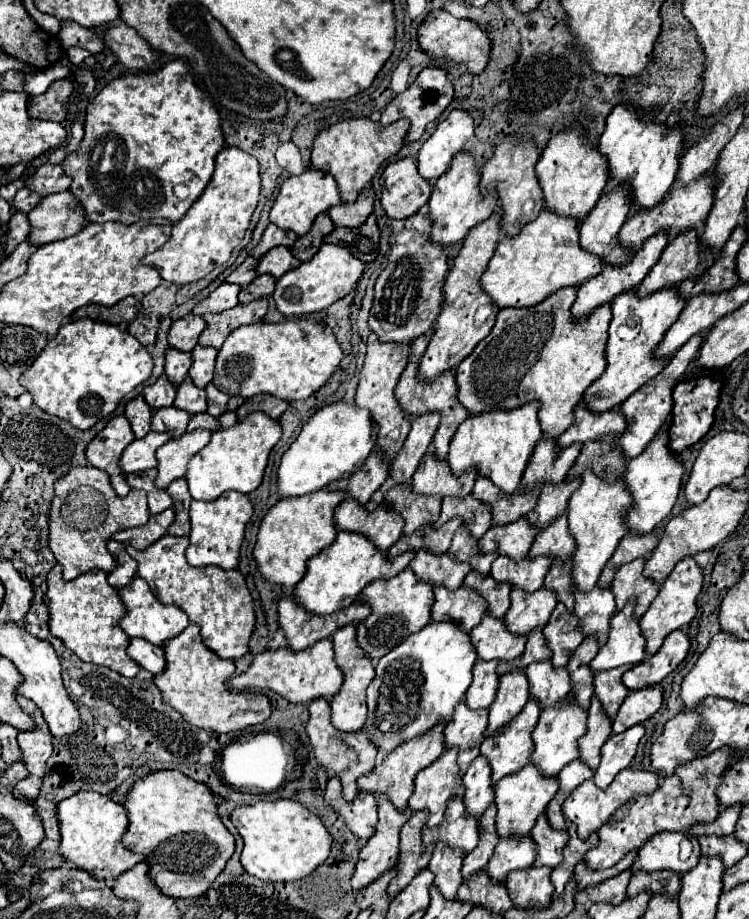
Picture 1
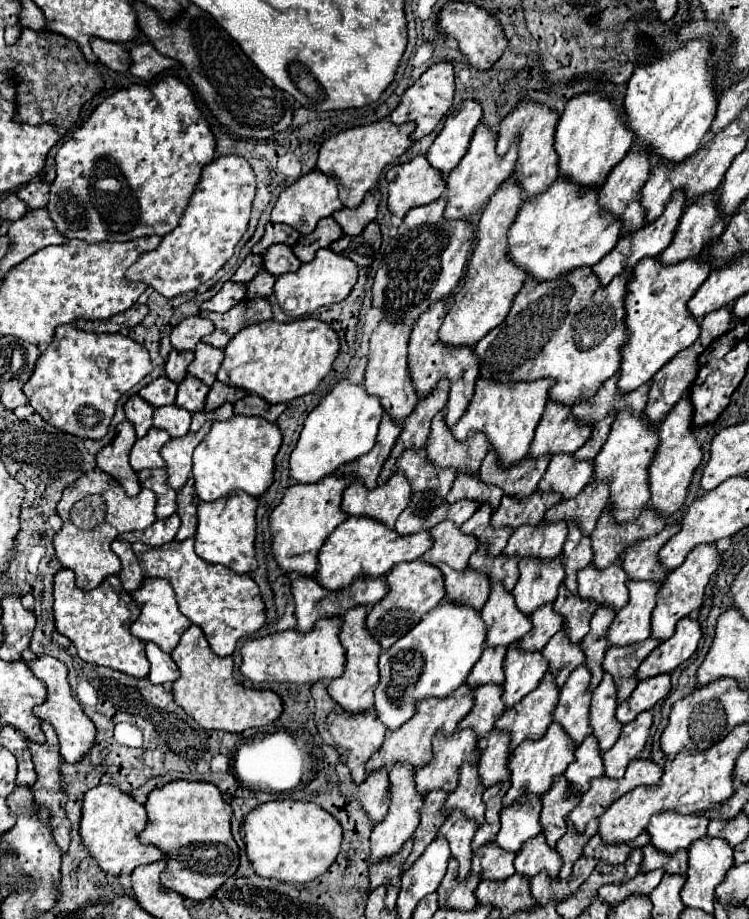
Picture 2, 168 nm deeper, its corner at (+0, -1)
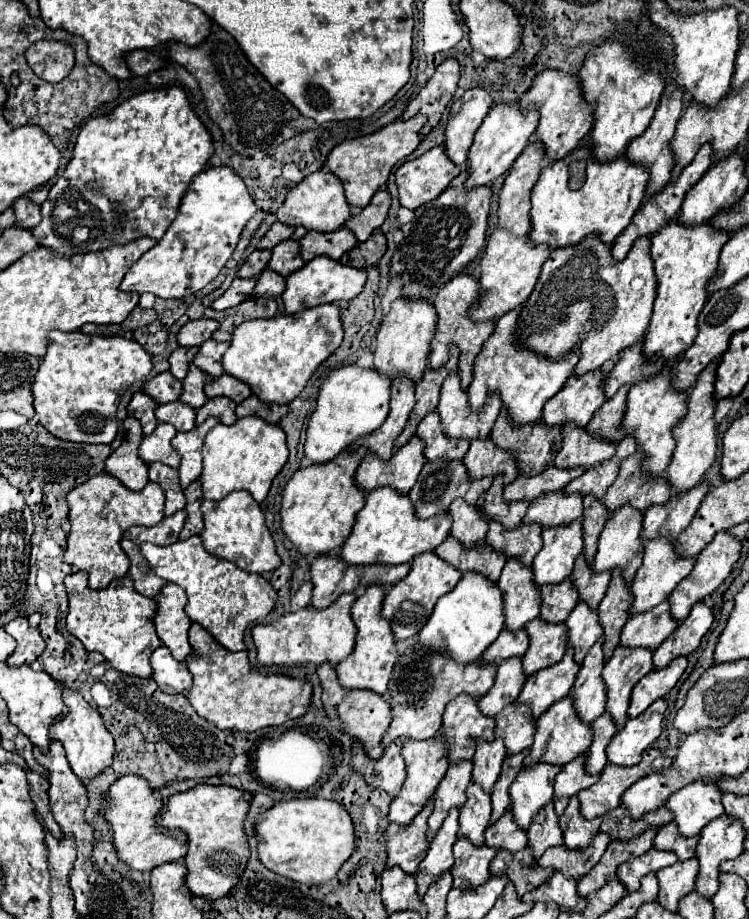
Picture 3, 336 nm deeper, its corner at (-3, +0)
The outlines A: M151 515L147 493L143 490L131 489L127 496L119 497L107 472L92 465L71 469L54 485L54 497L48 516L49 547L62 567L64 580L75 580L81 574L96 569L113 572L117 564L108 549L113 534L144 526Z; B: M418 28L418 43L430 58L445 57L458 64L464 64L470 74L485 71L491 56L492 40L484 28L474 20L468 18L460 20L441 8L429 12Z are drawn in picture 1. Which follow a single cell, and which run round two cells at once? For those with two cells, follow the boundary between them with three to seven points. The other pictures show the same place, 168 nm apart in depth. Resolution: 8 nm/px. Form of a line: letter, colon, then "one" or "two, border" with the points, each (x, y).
A: one
B: one

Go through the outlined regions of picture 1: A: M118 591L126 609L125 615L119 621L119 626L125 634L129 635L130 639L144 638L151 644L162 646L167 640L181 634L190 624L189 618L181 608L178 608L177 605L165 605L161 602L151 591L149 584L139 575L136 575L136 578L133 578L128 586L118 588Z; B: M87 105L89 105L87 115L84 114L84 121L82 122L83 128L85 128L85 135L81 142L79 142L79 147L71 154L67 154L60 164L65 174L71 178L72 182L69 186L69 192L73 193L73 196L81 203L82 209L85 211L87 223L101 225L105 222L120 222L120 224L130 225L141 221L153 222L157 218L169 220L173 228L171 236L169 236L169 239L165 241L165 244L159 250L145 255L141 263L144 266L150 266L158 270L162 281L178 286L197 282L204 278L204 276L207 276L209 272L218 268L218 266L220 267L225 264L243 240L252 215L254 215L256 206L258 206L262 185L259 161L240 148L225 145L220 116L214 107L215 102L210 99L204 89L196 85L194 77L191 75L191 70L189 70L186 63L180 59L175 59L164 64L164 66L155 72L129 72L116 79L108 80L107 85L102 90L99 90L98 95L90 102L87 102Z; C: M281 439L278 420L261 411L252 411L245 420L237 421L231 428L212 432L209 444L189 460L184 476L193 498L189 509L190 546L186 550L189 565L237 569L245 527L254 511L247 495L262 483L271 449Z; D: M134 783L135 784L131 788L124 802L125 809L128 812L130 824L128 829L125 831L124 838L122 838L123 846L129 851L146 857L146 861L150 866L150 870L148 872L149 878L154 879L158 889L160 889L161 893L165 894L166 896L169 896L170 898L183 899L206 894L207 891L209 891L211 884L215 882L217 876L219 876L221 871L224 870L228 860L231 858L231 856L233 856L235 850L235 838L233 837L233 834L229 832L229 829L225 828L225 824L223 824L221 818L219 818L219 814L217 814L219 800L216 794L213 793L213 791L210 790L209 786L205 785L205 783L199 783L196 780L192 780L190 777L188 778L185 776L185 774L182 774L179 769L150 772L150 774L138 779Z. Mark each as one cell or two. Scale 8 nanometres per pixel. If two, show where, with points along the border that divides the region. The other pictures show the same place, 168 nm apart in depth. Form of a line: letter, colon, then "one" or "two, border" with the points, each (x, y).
A: one
B: two, border (224, 144), (214, 157), (214, 167), (209, 181), (182, 217), (172, 224)
C: two, border (246, 495), (241, 491), (227, 490), (212, 500), (193, 500)
D: one

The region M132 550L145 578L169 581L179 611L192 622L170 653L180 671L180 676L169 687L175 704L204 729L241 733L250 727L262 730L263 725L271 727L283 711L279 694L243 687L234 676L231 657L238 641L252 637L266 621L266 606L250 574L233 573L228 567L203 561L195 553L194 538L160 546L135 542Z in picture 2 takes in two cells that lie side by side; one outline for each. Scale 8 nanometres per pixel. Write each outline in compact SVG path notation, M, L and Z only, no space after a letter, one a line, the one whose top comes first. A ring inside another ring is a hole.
M194 538L174 540L160 546L132 543L132 550L145 578L163 579L173 586L182 615L203 630L212 651L219 657L234 653L241 639L252 637L266 621L266 606L250 574L237 574L228 567L203 561L195 553Z
M192 624L183 632L179 644L170 654L180 671L180 676L169 687L175 704L204 729L229 733L241 733L250 727L263 730L263 725L271 727L281 715L283 702L279 694L243 687L234 676L232 657L216 655L198 625Z

